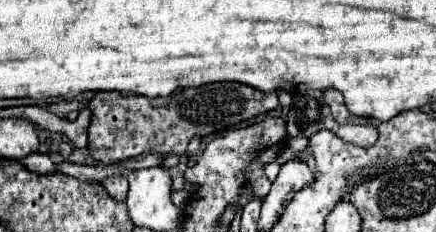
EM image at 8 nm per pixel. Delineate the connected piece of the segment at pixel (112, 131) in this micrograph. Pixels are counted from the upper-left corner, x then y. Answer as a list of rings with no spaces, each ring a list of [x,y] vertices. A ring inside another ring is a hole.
[[[218,82],[198,88],[186,88],[168,98],[144,98],[126,92],[96,92],[88,102],[92,120],[88,126],[88,150],[94,160],[102,164],[136,158],[144,152],[156,152],[162,158],[170,154],[184,154],[188,142],[198,136],[224,132],[254,116],[266,114],[278,106],[276,92],[260,92],[246,84]]]

